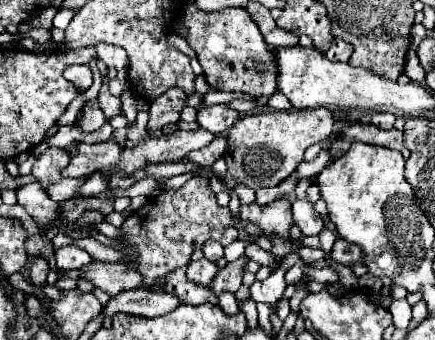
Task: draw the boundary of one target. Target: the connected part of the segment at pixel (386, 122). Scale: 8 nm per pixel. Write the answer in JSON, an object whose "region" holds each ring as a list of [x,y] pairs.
{"region":[[[375,112],[371,116],[371,123],[383,128],[383,130],[391,130],[395,124],[395,116],[387,114],[387,112]]]}

